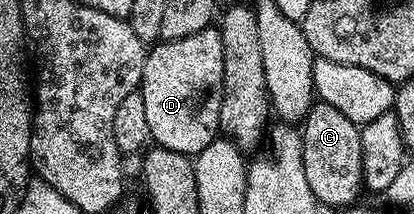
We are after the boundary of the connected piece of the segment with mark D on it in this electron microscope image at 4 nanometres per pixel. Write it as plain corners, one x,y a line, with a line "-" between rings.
209,26
177,40
161,39
147,49
148,57
142,66
142,78
138,91
146,105
146,122
150,125
152,140
161,148
177,151
178,154
194,158
210,142
218,139
220,111
222,110
222,34
219,27

